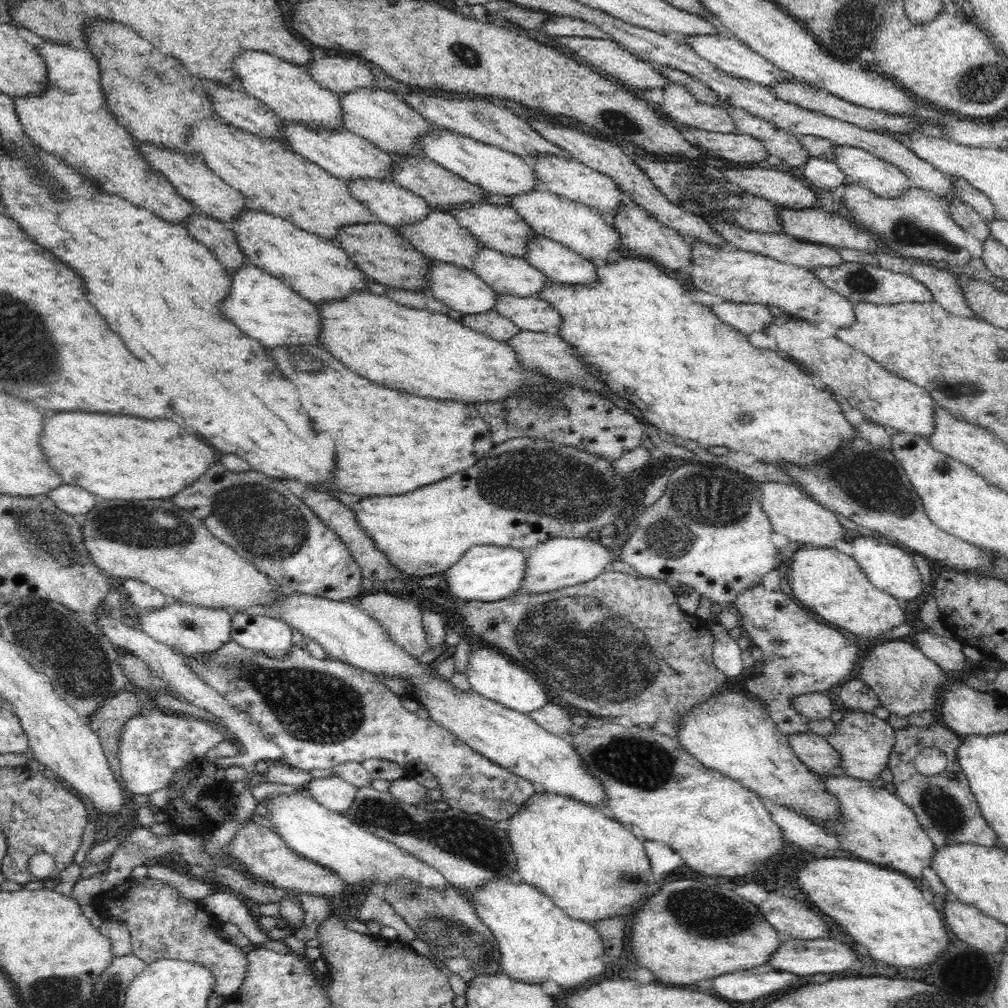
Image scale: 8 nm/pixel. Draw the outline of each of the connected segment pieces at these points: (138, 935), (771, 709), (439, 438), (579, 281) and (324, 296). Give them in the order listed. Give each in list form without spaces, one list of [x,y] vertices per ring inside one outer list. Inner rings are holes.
[[[150,877],[143,881],[130,878],[101,893],[94,903],[102,917],[126,924],[131,936],[131,955],[147,965],[158,959],[199,962],[213,974],[213,992],[224,997],[236,992],[244,980],[248,966],[246,952],[220,937],[221,923],[199,901],[184,898],[168,883]]]
[[[756,585],[743,590],[728,606],[739,615],[740,627],[753,642],[764,653],[763,671],[760,679],[751,680],[744,688],[750,696],[756,698],[767,707],[771,719],[776,723],[780,732],[788,735],[790,733],[812,734],[806,724],[809,719],[824,720],[831,716],[832,709],[836,707],[828,696],[822,694],[825,690],[844,683],[856,664],[858,658],[862,658],[866,644],[851,643],[834,626],[824,625],[814,614],[790,598],[782,591],[767,590],[764,585]]]
[[[318,344],[277,346],[270,356],[298,390],[314,430],[332,434],[336,454],[332,482],[340,492],[376,496],[410,493],[458,470],[468,470],[494,447],[488,425],[472,410],[472,404],[412,396],[368,382],[346,370]]]
[[[538,235],[538,237],[527,242],[525,249],[526,256],[524,256],[524,259],[532,267],[545,274],[552,283],[590,286],[596,280],[596,266],[590,260],[583,258],[580,254],[551,238]]]
[[[242,210],[229,226],[249,264],[282,279],[302,298],[318,304],[343,299],[352,291],[368,291],[367,276],[331,239],[308,233],[293,223],[258,210]]]

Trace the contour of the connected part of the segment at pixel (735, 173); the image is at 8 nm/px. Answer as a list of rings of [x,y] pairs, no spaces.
[[[767,165],[765,168],[726,168],[723,175],[742,190],[776,206],[808,210],[823,206],[811,187],[791,173]]]

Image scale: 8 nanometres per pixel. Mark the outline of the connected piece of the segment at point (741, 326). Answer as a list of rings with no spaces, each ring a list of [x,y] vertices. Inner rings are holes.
[[[725,301],[711,305],[709,308],[724,324],[732,326],[746,336],[753,333],[765,333],[770,326],[769,322],[775,317],[772,316],[766,305],[760,303],[746,304]]]

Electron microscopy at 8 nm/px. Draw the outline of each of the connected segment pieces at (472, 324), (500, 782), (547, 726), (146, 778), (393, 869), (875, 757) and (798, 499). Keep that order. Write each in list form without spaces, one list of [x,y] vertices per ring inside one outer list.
[[[494,310],[482,314],[461,314],[457,319],[467,328],[500,342],[512,339],[520,332],[516,324]]]
[[[230,641],[223,644],[218,650],[200,655],[198,657],[189,657],[180,653],[178,649],[174,650],[176,654],[179,654],[185,664],[189,666],[194,675],[198,675],[200,679],[204,680],[204,683],[208,684],[212,689],[216,690],[216,693],[220,693],[222,697],[226,698],[226,701],[234,707],[240,707],[240,711],[250,715],[254,721],[259,722],[259,727],[263,730],[264,735],[268,735],[270,741],[276,743],[278,747],[284,752],[284,762],[290,767],[300,769],[302,771],[314,770],[314,768],[330,768],[342,762],[359,762],[363,763],[365,760],[371,758],[377,758],[387,760],[388,762],[395,762],[396,764],[404,767],[407,771],[416,770],[416,772],[432,772],[436,778],[438,778],[438,787],[440,787],[441,800],[449,804],[449,808],[458,810],[467,814],[476,814],[480,817],[487,818],[488,820],[504,820],[510,818],[520,812],[522,805],[530,798],[535,791],[535,786],[528,780],[515,775],[511,770],[504,768],[503,766],[497,765],[495,762],[489,760],[485,756],[478,754],[475,750],[468,747],[466,743],[461,742],[460,739],[456,738],[447,728],[440,726],[437,722],[434,722],[431,718],[422,719],[414,712],[410,712],[402,707],[401,697],[397,696],[389,690],[386,686],[378,682],[374,675],[368,673],[367,670],[362,670],[358,666],[350,666],[344,664],[339,660],[332,658],[318,659],[310,655],[306,649],[302,649],[299,644],[292,645],[291,649],[288,650],[287,655],[282,658],[271,657],[262,653],[257,653],[254,650],[244,648],[237,642]]]
[[[544,704],[540,710],[534,710],[529,717],[544,730],[558,736],[569,737],[577,729],[578,720],[571,720],[568,712],[556,704]]]
[[[152,704],[149,709],[148,716],[136,714],[120,729],[120,781],[127,795],[147,796],[164,788],[178,768],[194,764],[219,743],[229,740],[228,731],[216,728],[212,723],[158,709]]]
[[[302,793],[273,794],[266,796],[266,800],[266,818],[275,826],[275,833],[285,845],[302,858],[336,872],[350,886],[364,882],[370,882],[371,886],[373,882],[382,890],[394,879],[408,878],[430,889],[452,887],[435,868],[400,850],[395,844],[366,832],[346,815],[331,812],[310,796]]]
[[[845,711],[842,719],[835,724],[826,742],[840,754],[840,766],[852,778],[870,781],[879,778],[880,772],[887,767],[888,757],[896,742],[896,733],[887,721],[864,711]]]
[[[761,482],[760,508],[768,516],[773,532],[784,534],[802,546],[831,547],[835,540],[844,540],[844,527],[836,515],[817,504],[794,485],[782,482]]]

